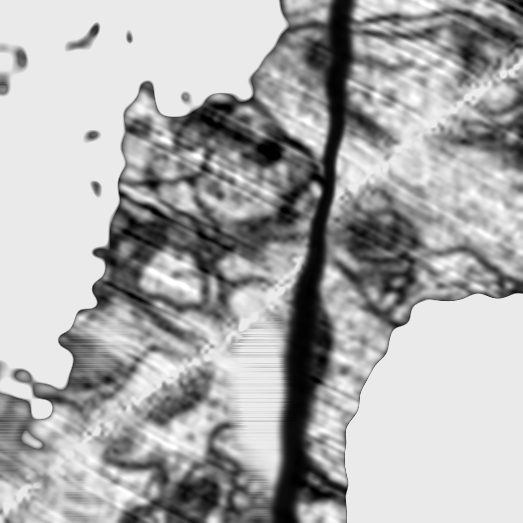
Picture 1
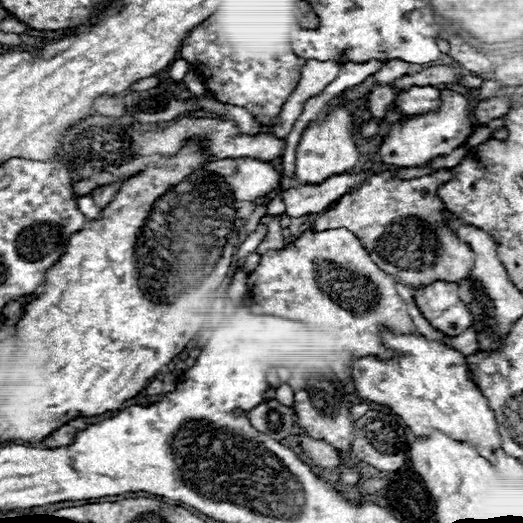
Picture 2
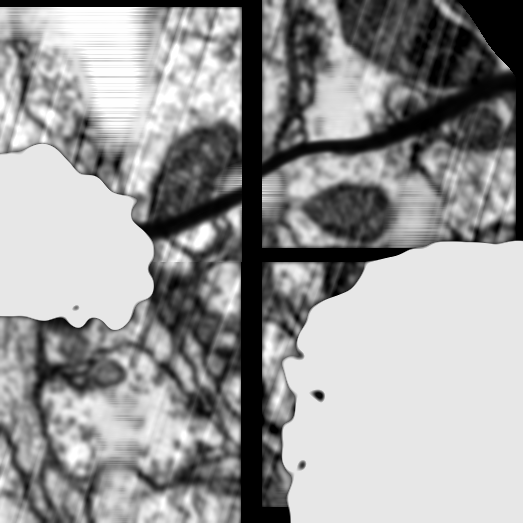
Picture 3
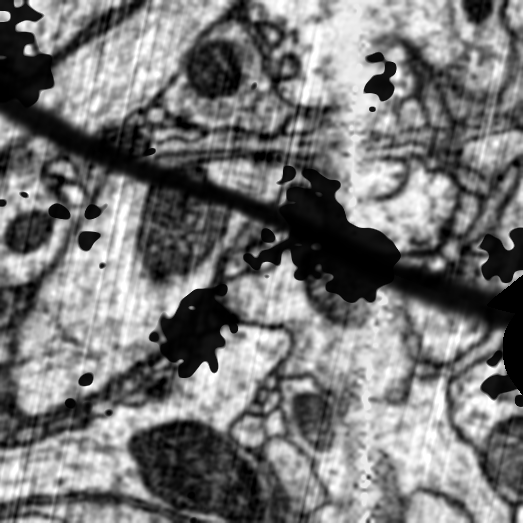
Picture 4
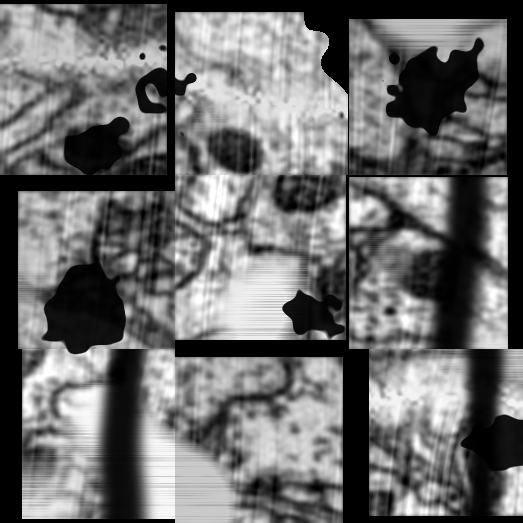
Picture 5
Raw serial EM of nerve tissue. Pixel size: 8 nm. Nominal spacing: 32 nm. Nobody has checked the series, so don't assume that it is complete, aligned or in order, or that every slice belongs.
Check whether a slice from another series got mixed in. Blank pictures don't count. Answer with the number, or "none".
none

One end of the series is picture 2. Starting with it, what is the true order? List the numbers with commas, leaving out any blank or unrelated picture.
2, 1, 3, 5, 4

